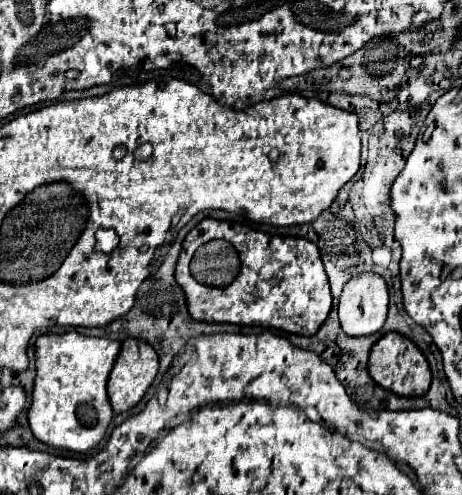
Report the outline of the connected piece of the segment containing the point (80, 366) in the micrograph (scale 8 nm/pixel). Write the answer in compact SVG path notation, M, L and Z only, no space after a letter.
M77 332L41 336L35 342L37 376L29 426L33 436L51 446L85 454L107 434L113 410L107 396L107 378L117 360L121 344L107 338L89 338Z

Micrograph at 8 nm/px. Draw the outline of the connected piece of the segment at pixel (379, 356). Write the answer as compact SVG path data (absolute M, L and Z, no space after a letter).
M395 332L385 334L379 342L373 344L371 356L369 356L369 374L381 388L401 398L421 398L425 396L431 384L431 370L421 350L409 338Z

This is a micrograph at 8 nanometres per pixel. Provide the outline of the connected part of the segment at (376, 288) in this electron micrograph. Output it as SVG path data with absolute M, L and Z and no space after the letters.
M361 274L351 278L339 300L339 320L347 336L377 334L387 318L387 284L377 274Z

